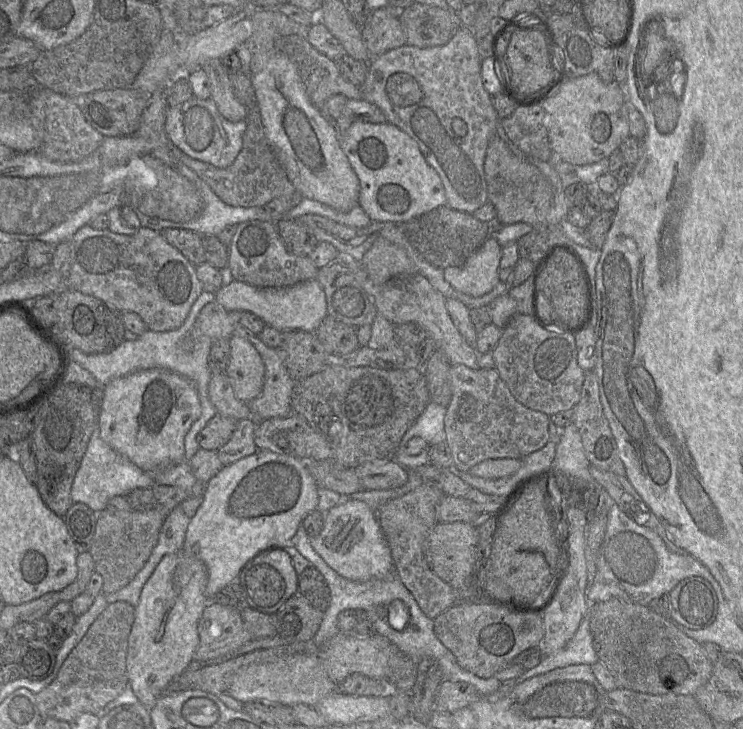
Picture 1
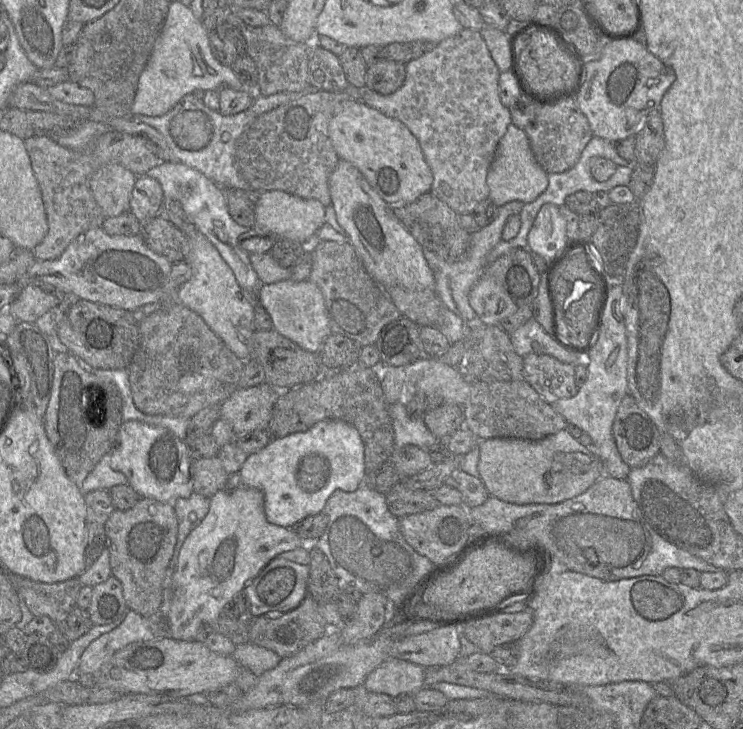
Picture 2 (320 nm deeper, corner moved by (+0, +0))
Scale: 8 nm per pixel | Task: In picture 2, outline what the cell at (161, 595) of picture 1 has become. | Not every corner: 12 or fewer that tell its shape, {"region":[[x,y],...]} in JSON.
{"region":[[264,494],[210,498],[170,584],[167,636],[205,626],[271,560],[303,546]]}

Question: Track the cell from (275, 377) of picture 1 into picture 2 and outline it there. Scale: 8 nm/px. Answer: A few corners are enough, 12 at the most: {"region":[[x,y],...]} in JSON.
{"region":[[238,387],[220,404],[235,435],[267,430],[278,390]]}

